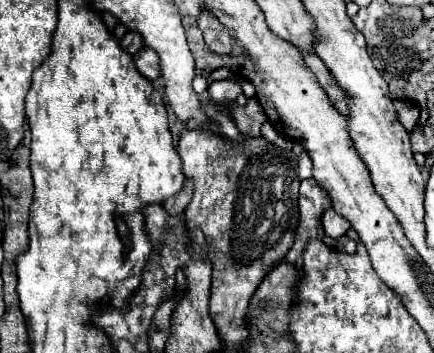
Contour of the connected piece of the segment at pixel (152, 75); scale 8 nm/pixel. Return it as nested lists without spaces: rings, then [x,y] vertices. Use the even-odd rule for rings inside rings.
[[[143,46],[133,58],[135,58],[137,70],[139,70],[145,78],[149,78],[149,80],[157,80],[157,78],[159,78],[159,74],[161,74],[161,68],[159,68],[159,56],[157,56],[151,48]]]

